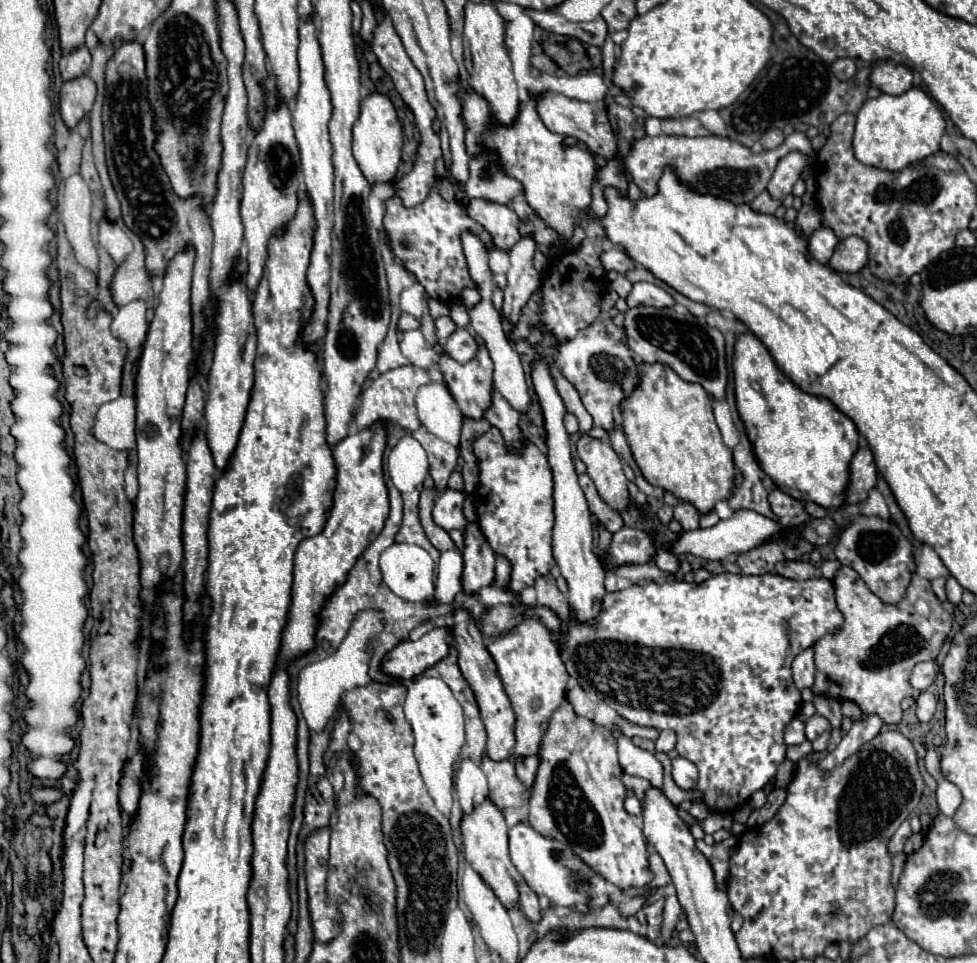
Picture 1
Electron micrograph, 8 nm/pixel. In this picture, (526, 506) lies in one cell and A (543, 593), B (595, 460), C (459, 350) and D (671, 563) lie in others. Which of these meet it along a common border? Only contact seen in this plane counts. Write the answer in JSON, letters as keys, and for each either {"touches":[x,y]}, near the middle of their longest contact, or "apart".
{"A":{"touches":[539,576]},"B":"apart","C":"apart","D":"apart"}

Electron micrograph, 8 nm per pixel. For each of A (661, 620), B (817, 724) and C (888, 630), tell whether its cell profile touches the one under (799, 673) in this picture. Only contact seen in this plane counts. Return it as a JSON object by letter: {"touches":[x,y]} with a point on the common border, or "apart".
{"A":{"touches":[792,677]},"B":"apart","C":{"touches":[815,667]}}

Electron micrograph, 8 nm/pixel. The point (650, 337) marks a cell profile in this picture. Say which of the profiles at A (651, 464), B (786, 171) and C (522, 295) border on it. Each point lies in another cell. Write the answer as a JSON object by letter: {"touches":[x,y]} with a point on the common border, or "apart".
{"A":{"touches":[679,376]},"B":"apart","C":"apart"}

